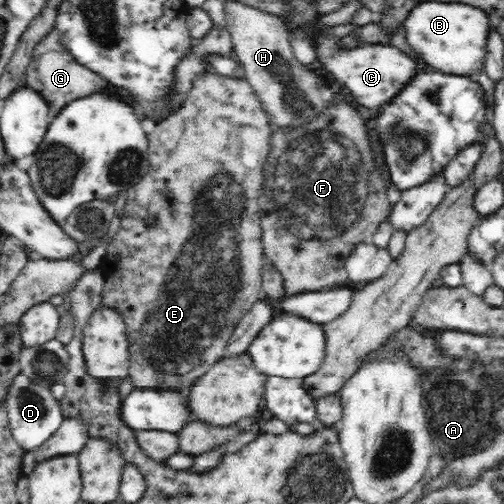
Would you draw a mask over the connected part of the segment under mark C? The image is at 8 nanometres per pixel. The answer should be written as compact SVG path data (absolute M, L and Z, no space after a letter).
M324 34L318 38L318 58L324 64L324 68L336 76L336 80L346 84L346 88L352 92L354 100L360 102L360 106L376 107L376 109L389 105L398 93L410 84L410 80L419 73L421 68L416 60L393 45L370 44L370 46L354 48L354 50L340 50L338 42L326 38Z

